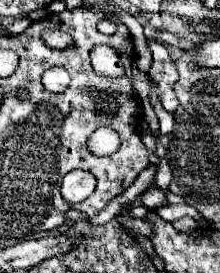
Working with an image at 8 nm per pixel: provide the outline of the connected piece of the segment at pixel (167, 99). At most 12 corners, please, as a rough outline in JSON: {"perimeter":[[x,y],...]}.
{"perimeter":[[147,45],[153,55],[149,81],[159,87],[163,109],[173,113],[179,101],[173,85],[179,79],[165,45]]}

